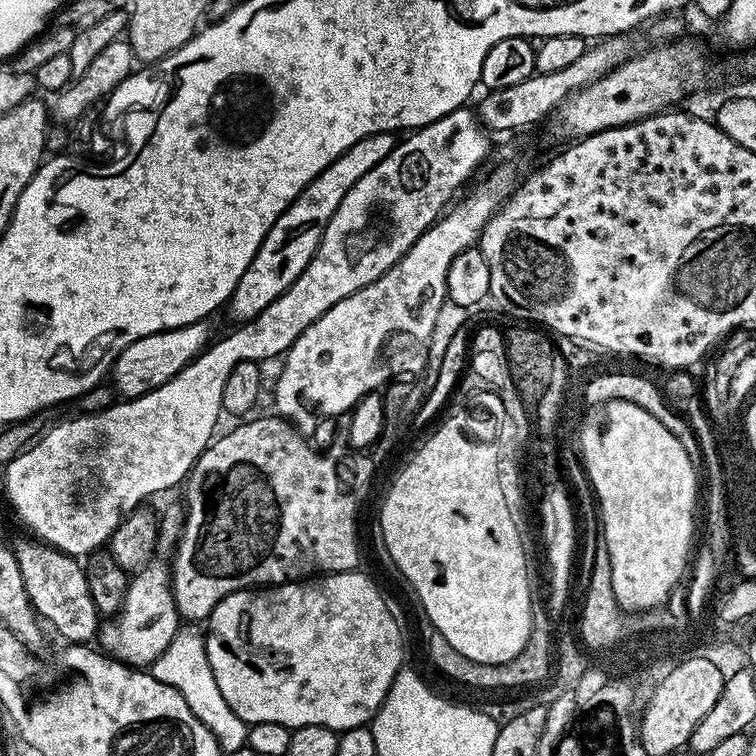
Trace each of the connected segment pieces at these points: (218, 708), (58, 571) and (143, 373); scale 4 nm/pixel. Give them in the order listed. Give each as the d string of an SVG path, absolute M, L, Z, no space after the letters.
M184 622L180 629L170 638L170 646L158 654L156 661L150 665L154 679L166 686L174 686L182 698L186 698L186 706L208 727L210 734L218 742L221 753L235 754L248 742L249 725L245 724L230 706L226 706L226 698L222 698L222 690L218 690L218 682L214 682L214 670L210 670L210 662L206 658L206 632L199 623Z
M26 538L13 543L13 556L22 573L23 585L31 600L32 608L43 621L48 621L67 643L89 643L100 628L100 613L90 598L83 565L77 557Z
M207 319L199 320L193 324L187 324L181 328L171 328L165 332L158 334L150 334L146 338L138 338L138 342L130 342L124 345L115 353L116 365L113 366L112 372L110 368L110 380L116 383L116 388L124 398L131 398L133 396L144 396L150 390L154 390L158 386L162 386L166 382L170 382L170 378L174 378L174 374L178 374L183 370L190 361L196 359L205 348L208 347L210 341L213 339L214 333L208 329L209 321Z

